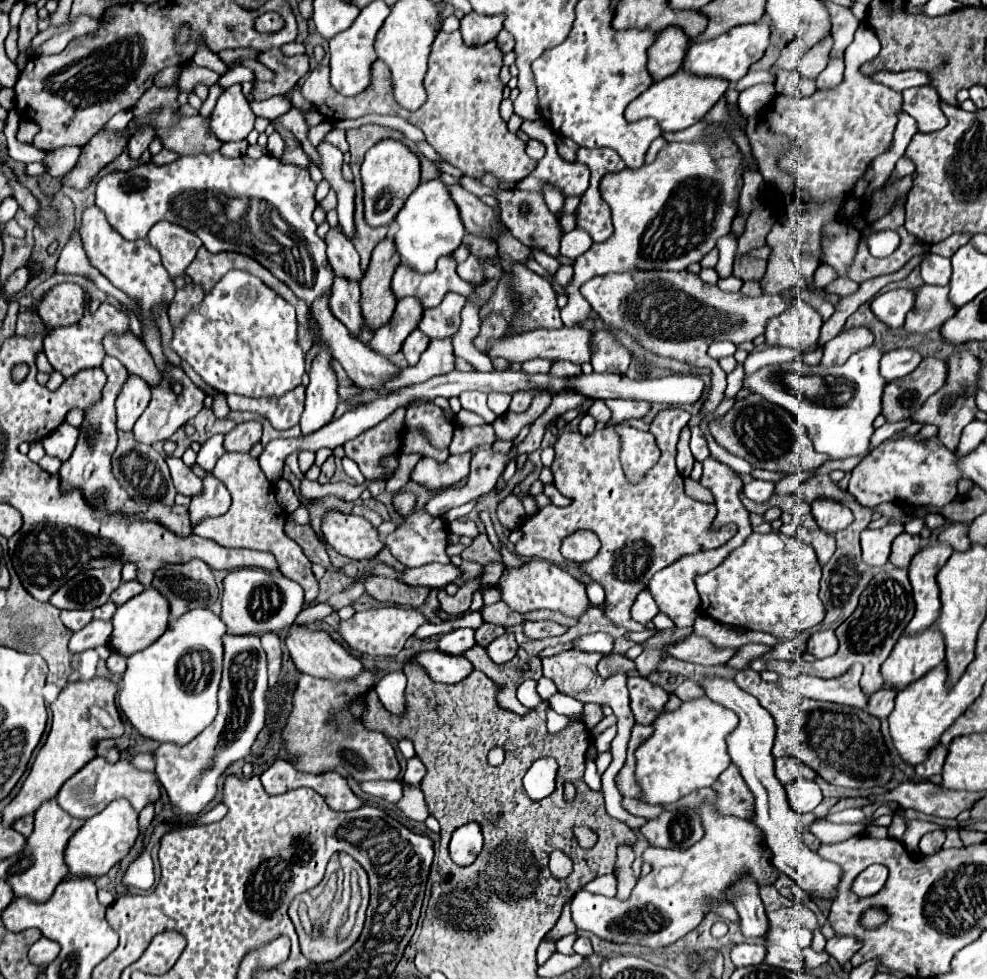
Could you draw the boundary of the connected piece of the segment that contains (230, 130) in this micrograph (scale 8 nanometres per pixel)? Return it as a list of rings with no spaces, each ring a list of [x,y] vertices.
[[[234,84],[218,98],[210,116],[210,128],[222,142],[244,140],[254,130],[254,120],[256,116],[242,94],[242,86]]]

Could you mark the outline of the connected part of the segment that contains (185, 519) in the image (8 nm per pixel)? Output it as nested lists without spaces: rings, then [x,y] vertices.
[[[106,356],[102,362],[102,368],[108,376],[108,382],[104,386],[104,394],[102,400],[84,410],[86,420],[80,426],[80,436],[78,436],[78,444],[72,452],[72,456],[62,462],[60,466],[60,478],[64,488],[80,488],[84,492],[84,496],[88,496],[88,500],[92,500],[92,504],[96,504],[96,508],[108,508],[108,512],[124,512],[128,516],[144,516],[146,520],[158,520],[164,526],[172,528],[172,532],[186,536],[190,534],[190,516],[188,516],[188,508],[184,506],[166,506],[166,504],[136,504],[134,500],[130,500],[126,496],[126,492],[120,488],[118,480],[112,474],[110,468],[110,456],[116,450],[116,442],[118,442],[118,434],[116,434],[116,410],[114,410],[114,400],[120,392],[120,386],[124,384],[128,370],[112,356]]]

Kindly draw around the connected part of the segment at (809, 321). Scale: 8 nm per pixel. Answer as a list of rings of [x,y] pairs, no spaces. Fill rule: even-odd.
[[[782,292],[780,296],[788,302],[788,308],[782,314],[768,320],[764,330],[766,344],[792,346],[798,352],[814,350],[818,346],[816,340],[822,326],[818,310],[814,310],[808,302],[796,296],[788,296],[786,292]]]

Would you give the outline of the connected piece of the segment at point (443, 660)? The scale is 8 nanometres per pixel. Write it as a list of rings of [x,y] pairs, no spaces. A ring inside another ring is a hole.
[[[420,652],[418,664],[426,666],[436,682],[458,682],[474,670],[474,664],[466,656],[448,656],[444,652]]]

